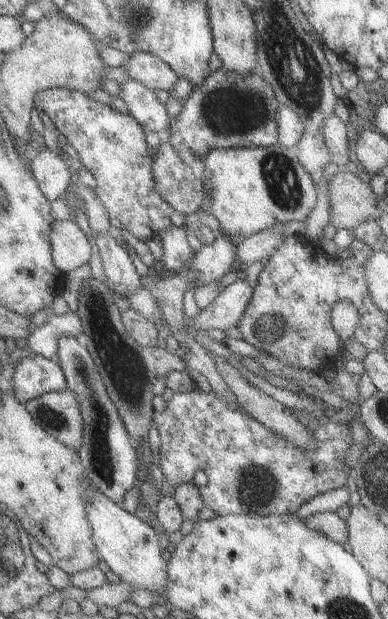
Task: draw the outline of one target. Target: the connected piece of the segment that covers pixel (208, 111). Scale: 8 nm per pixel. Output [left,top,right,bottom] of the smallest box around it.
[169,68,279,160]

